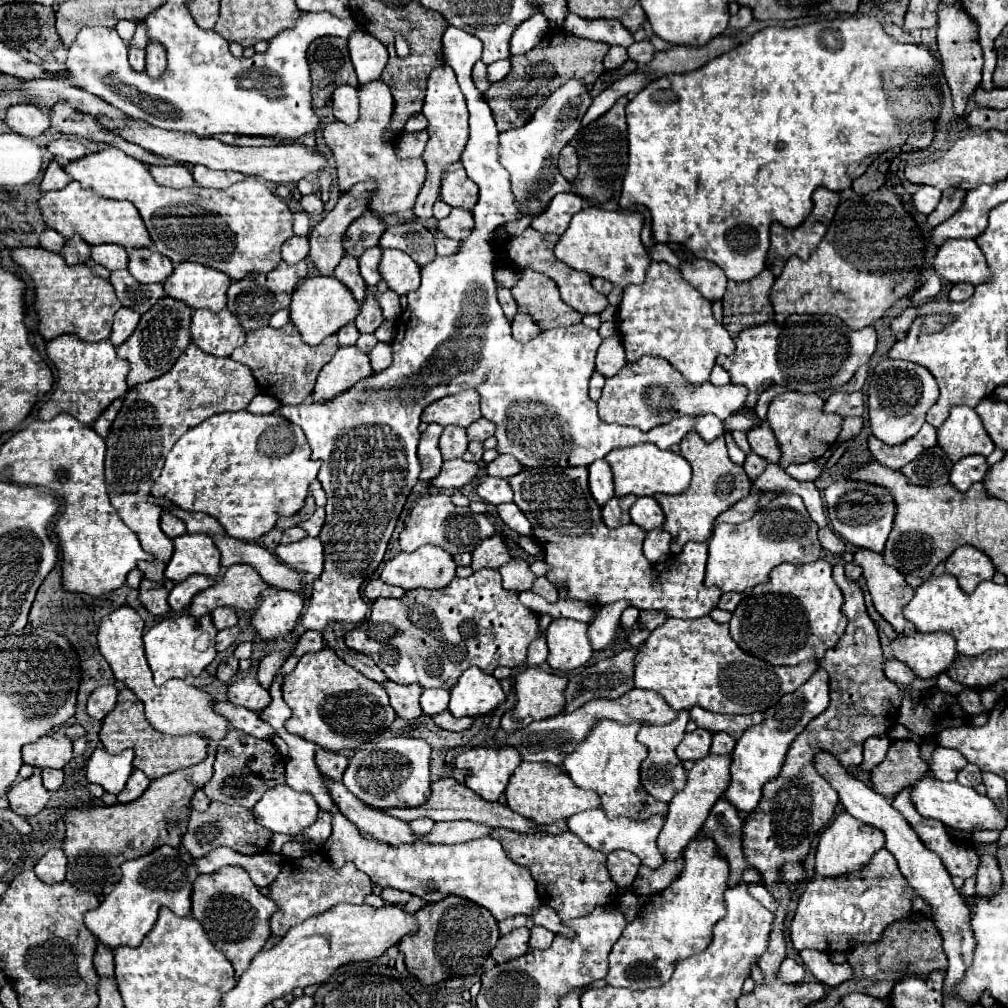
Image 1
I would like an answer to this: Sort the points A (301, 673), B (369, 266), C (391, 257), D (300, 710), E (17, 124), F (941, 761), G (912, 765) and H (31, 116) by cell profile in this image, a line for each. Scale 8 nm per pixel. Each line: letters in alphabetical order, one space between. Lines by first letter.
A D
B
C
E H
F
G

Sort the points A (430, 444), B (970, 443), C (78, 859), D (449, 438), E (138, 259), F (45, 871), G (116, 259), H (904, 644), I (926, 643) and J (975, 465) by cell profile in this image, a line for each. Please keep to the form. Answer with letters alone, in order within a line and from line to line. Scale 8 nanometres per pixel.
A
B
C
D
E
F
G
H I
J

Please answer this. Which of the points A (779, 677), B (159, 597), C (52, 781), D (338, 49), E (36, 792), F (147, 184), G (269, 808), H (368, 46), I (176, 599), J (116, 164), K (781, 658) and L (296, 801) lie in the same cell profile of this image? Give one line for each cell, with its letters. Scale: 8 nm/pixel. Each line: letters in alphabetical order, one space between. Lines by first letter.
A
B
C
D
E
F J
G L
H
I
K

